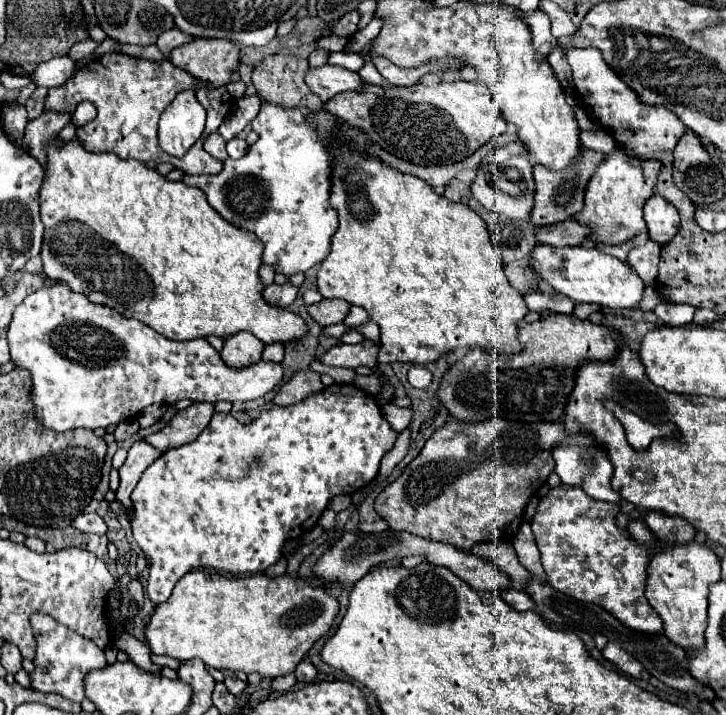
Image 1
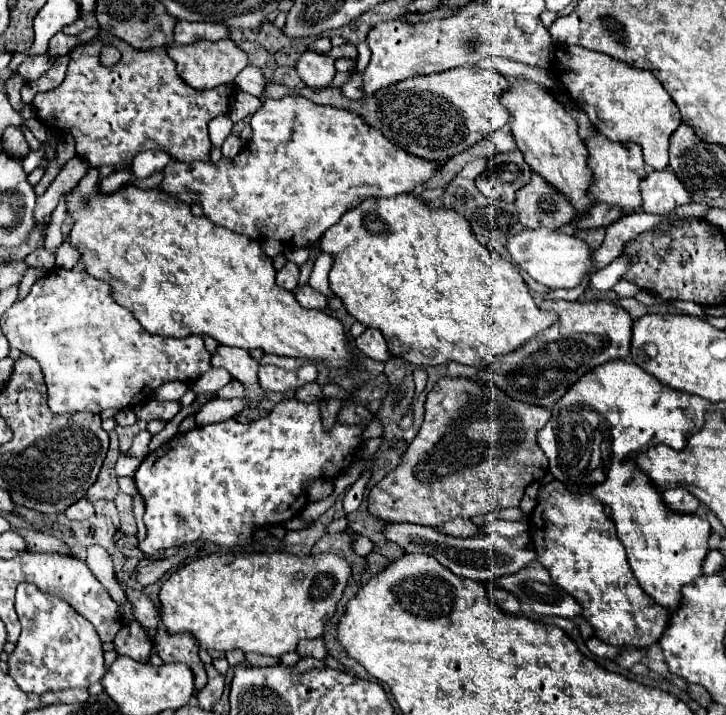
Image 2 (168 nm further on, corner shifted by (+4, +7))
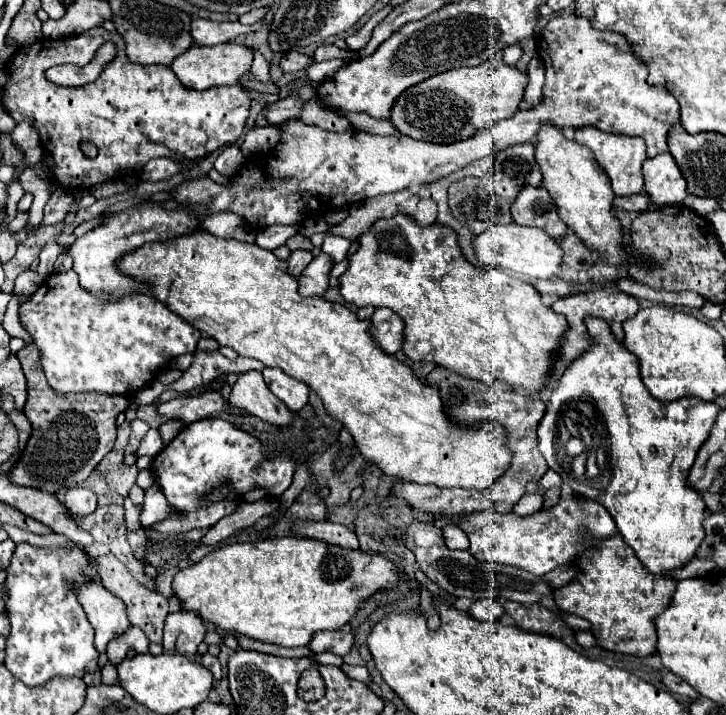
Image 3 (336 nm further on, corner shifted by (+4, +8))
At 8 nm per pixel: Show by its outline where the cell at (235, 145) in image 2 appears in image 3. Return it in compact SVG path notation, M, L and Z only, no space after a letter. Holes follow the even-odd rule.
M230 144L230 146L226 146L222 152L220 152L220 156L216 158L216 162L214 162L214 168L222 174L222 176L226 176L226 178L230 178L232 174L236 174L238 170L240 170L240 166L246 162L246 156L242 154L242 150L236 146L236 144Z

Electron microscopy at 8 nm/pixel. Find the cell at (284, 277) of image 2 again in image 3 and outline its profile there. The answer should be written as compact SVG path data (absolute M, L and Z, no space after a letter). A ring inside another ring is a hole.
M296 250L296 252L292 252L290 254L290 258L286 260L288 262L288 274L292 274L294 278L298 278L300 276L300 272L312 262L312 254L310 252L306 252L306 250Z

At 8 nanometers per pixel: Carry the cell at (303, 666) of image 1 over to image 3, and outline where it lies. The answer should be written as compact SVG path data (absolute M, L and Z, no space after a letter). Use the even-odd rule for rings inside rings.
M344 630L336 632L316 632L308 644L312 652L332 652L338 656L344 656L352 648L352 634Z

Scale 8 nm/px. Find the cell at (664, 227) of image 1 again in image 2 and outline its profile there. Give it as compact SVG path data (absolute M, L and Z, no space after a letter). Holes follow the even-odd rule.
M672 169L648 171L640 183L642 207L652 215L666 215L672 209L690 203L690 193L686 187L672 175Z

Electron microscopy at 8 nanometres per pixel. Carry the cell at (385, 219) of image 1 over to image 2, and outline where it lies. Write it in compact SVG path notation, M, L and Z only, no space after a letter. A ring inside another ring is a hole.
M408 193L390 197L390 199L384 199L384 197L382 199L366 199L358 207L346 211L340 217L340 221L334 223L322 235L322 251L328 251L328 253L334 255L334 265L330 269L330 289L342 299L346 311L352 317L356 317L360 323L364 323L368 327L378 327L386 337L390 353L394 357L402 357L402 359L406 359L408 363L414 363L414 365L428 367L428 365L442 365L442 363L456 361L456 363L462 363L462 365L468 365L468 367L482 369L482 367L486 367L486 361L498 359L502 355L508 355L508 353L520 349L528 339L532 339L540 331L552 327L552 323L556 323L556 319L558 319L556 313L552 313L552 311L546 313L546 311L538 309L538 305L534 303L534 299L530 295L528 285L524 283L524 279L516 271L516 267L512 263L504 261L502 257L490 253L480 241L476 241L468 221L460 213L456 213L452 209L446 209L446 207L430 209L422 199L416 199Z

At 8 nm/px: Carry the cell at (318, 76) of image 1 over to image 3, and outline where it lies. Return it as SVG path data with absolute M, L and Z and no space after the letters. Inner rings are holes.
M296 50L288 52L282 58L282 62L280 62L280 66L282 66L284 72L300 72L300 70L306 72L310 64L312 64L312 58L306 56L306 54L302 54L302 52L296 52Z

